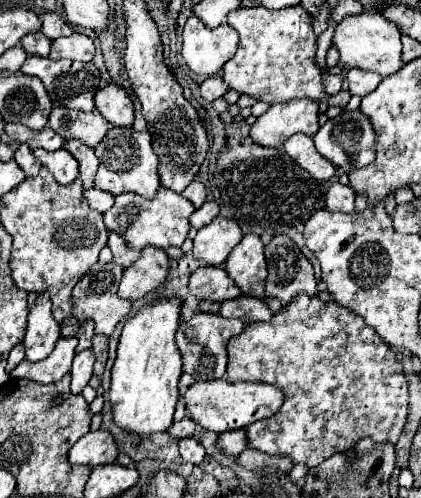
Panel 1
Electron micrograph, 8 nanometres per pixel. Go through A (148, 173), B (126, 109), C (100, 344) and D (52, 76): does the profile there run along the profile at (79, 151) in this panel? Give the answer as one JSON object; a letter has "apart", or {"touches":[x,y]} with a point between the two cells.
{"A":{"touches":[97,168]},"B":"apart","C":"apart","D":"apart"}

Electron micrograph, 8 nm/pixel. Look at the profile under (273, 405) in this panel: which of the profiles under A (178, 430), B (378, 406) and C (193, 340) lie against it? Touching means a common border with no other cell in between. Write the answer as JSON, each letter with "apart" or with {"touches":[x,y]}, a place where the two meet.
{"A":{"touches":[191,418]},"B":{"touches":[261,381]},"C":{"touches":[210,380]}}

